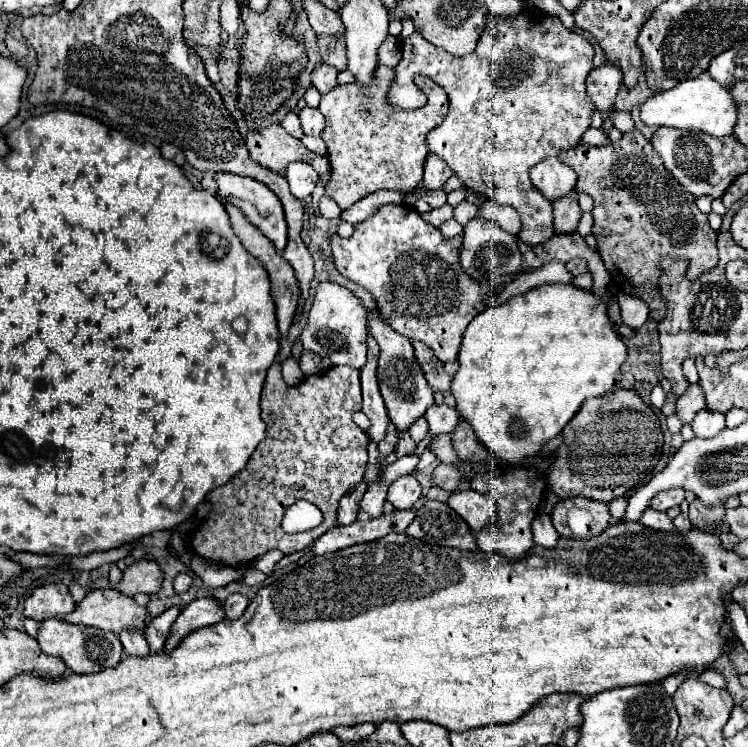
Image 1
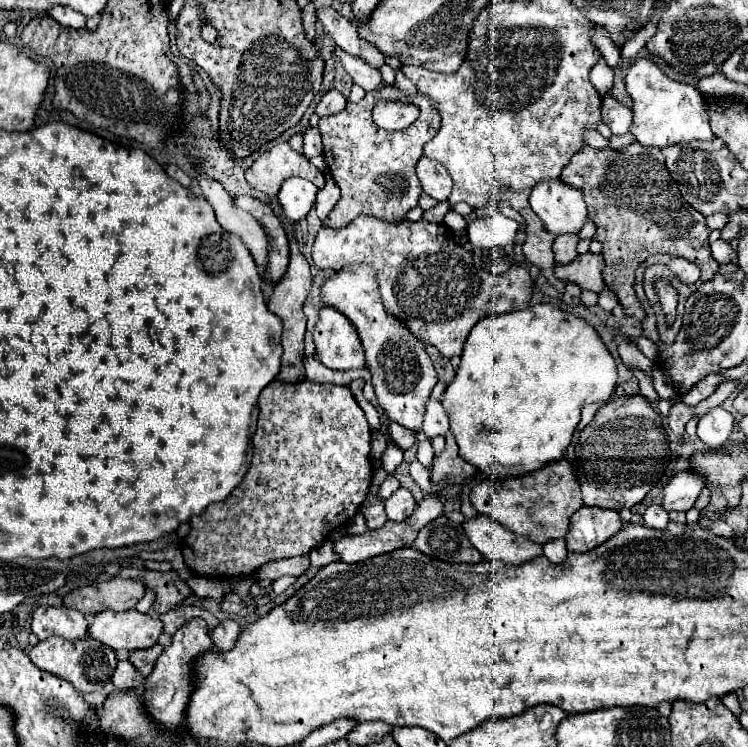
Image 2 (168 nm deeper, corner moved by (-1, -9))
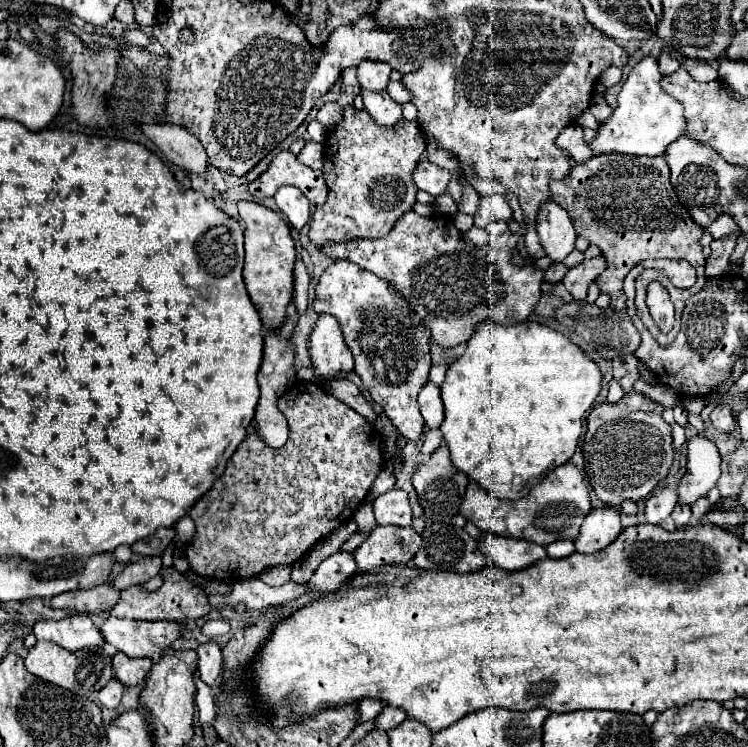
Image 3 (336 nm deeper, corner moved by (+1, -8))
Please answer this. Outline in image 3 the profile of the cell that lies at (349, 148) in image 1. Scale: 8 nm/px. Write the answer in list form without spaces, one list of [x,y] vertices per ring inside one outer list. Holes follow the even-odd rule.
[[[347,105],[343,109],[343,121],[327,135],[327,147],[325,147],[325,157],[323,157],[325,159],[323,177],[329,187],[329,197],[325,205],[317,207],[315,213],[311,215],[309,239],[313,241],[313,245],[321,249],[327,241],[341,243],[355,237],[371,237],[371,239],[385,237],[393,229],[395,221],[403,213],[411,211],[415,203],[417,187],[413,183],[413,169],[419,163],[421,155],[425,153],[425,147],[427,147],[427,141],[417,123],[403,119],[399,121],[399,125],[383,129],[375,125],[375,121],[371,121],[365,109],[357,111],[353,105]]]

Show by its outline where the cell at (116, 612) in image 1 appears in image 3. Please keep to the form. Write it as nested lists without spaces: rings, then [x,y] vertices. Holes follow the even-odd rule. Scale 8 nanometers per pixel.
[[[109,617],[101,633],[107,643],[127,657],[157,659],[175,639],[181,637],[181,625],[177,621],[135,621]]]

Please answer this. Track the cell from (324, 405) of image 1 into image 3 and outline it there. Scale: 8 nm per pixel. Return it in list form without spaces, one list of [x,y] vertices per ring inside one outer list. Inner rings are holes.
[[[295,383],[287,393],[281,395],[279,399],[279,411],[285,415],[287,423],[289,423],[289,439],[285,443],[285,447],[281,449],[271,449],[269,445],[265,445],[257,435],[255,431],[251,431],[245,441],[241,441],[239,449],[235,451],[235,455],[231,457],[231,463],[227,463],[223,475],[213,483],[211,491],[207,491],[189,511],[191,519],[195,521],[195,537],[191,539],[191,545],[187,549],[187,555],[189,555],[189,565],[191,565],[191,571],[195,571],[197,575],[201,577],[207,577],[207,579],[219,579],[219,581],[225,581],[225,579],[251,579],[251,577],[257,577],[259,573],[263,573],[265,569],[271,569],[275,565],[293,565],[295,561],[299,561],[301,557],[305,557],[311,547],[321,541],[323,537],[327,537],[335,527],[339,527],[341,523],[345,523],[347,519],[353,517],[355,509],[361,505],[361,501],[365,499],[365,495],[369,493],[371,489],[371,483],[375,481],[375,477],[379,475],[379,471],[385,467],[385,457],[381,453],[381,435],[359,415],[355,413],[351,407],[347,407],[345,403],[337,401],[335,397],[327,395],[323,389],[315,387],[313,383]]]

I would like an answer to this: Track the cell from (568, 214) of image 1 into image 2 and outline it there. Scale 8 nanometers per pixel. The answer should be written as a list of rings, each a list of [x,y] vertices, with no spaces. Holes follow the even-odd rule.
[[[561,234],[561,238],[555,238],[553,252],[555,252],[555,264],[567,264],[577,256],[577,242],[579,234]]]

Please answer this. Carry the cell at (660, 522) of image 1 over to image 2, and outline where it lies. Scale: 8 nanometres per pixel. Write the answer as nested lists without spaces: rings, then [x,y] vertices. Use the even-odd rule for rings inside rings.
[[[657,504],[647,506],[647,510],[643,512],[643,524],[649,528],[655,528],[655,530],[667,530],[667,524],[669,524],[667,512]]]

